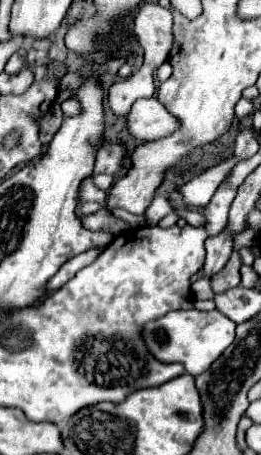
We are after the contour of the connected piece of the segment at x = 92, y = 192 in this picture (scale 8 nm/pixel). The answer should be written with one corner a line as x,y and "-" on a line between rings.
88,177
88,179
84,181
84,187
82,187
82,199
84,199
84,201
96,201
96,203
104,205
104,203
106,203
106,193
100,191
98,187
94,187
92,179

